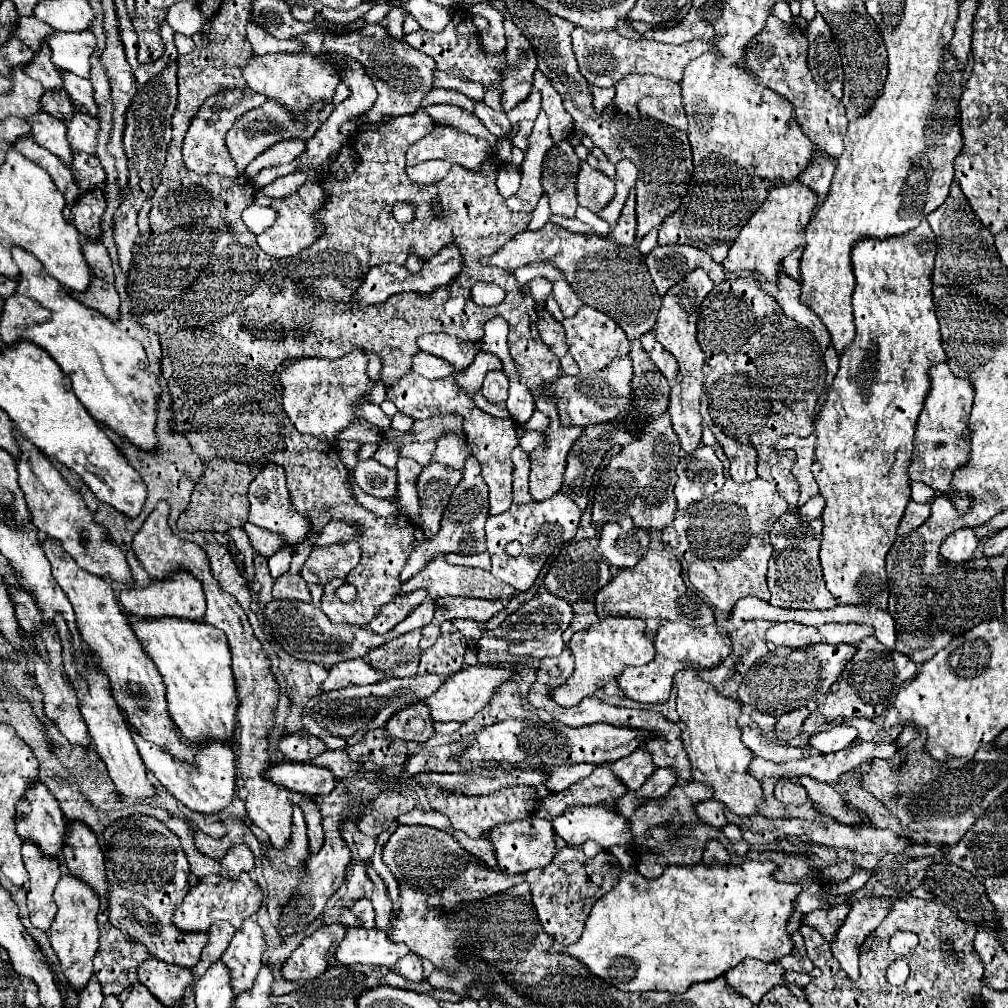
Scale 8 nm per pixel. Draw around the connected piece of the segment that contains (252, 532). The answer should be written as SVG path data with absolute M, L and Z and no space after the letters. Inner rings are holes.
M251 523L243 525L243 529L245 529L245 533L249 535L251 545L253 545L255 551L259 553L259 555L255 555L255 565L267 563L267 557L271 557L279 547L287 545L287 543L281 539L281 535L275 535L275 533L271 533L271 531L259 529L259 527L251 525ZM261 555L265 555L265 557L261 557Z

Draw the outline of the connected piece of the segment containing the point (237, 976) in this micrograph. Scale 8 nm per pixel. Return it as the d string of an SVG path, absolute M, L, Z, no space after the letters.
M253 917L243 919L243 927L235 931L221 961L231 969L235 995L249 989L261 969L261 955L265 951L265 935Z

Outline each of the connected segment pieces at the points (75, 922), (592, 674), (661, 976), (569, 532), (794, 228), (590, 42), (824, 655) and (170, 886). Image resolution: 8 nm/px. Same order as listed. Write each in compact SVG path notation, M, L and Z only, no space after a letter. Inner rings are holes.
M65 871L61 881L55 887L55 903L57 903L57 915L49 927L49 939L51 947L57 953L61 961L63 975L69 979L69 983L79 991L87 985L89 977L93 975L93 955L97 951L99 943L99 929L97 929L97 911L99 911L99 897L93 893L95 889L85 883L81 877L75 877L73 873Z
M603 617L595 625L591 625L589 629L573 633L567 647L573 653L575 671L563 685L553 687L549 691L549 697L561 707L573 707L583 697L593 695L605 683L609 683L617 675L621 675L621 671L627 665L645 665L645 663L649 663L655 655L655 647L653 647L653 641L649 641L643 631L645 631L645 621L641 621L641 619Z
M745 861L741 865L721 865L721 863L713 863L709 867L705 867L703 863L697 863L697 865L669 865L661 877L657 879L645 879L641 873L637 871L623 871L621 873L621 879L619 883L607 893L603 895L601 899L597 899L597 903L593 905L591 909L591 915L587 917L587 923L585 923L585 931L581 935L581 939L573 945L569 945L565 949L565 953L577 961L581 961L589 973L597 975L599 979L615 985L617 989L621 991L669 991L669 993L685 993L687 987L691 987L693 983L701 983L701 981L711 981L711 979L717 979L721 977L727 969L739 965L743 959L751 957L751 959L761 959L761 961L777 961L785 955L791 953L793 949L793 943L789 939L789 933L785 929L787 925L787 919L793 911L793 899L797 897L797 893L801 891L801 885L787 885L787 883L777 883L771 873L777 869L775 863L757 863L757 861Z
M557 493L545 501L533 501L529 505L511 505L507 511L499 515L489 515L487 519L487 551L491 555L491 573L515 587L517 591L527 591L533 581L537 579L541 567L545 565L547 557L561 545L575 537L579 521L581 521L581 509L577 503L573 503L563 493ZM509 541L519 541L523 545L523 551L519 557L511 559L505 555L505 545Z
M799 181L771 187L765 203L751 215L731 245L729 255L723 261L725 271L759 271L769 283L777 285L779 273L783 271L783 259L791 251L805 247L805 225L815 211L815 203L817 197L813 191L803 187Z
M575 27L571 37L573 37L573 51L577 57L581 75L591 85L597 85L597 87L609 87L617 79L621 79L621 75L629 75L629 73L651 73L651 75L679 83L687 61L713 49L713 43L707 43L701 39L693 39L683 45L665 45L657 41L631 41L621 37L617 31L587 31L583 27Z
M815 643L813 647L789 649L777 647L767 657L761 657L743 677L739 685L739 699L745 705L751 705L759 713L781 717L787 711L799 707L815 707L817 701L831 691L831 685L839 679L845 663L853 657L853 645L829 645L829 643ZM813 661L819 665L811 667Z
M171 833L169 837L167 837L167 835L157 835L157 837L155 837L155 847L153 847L153 843L151 843L151 847L109 847L109 845L107 845L107 847L105 847L105 875L107 875L107 881L109 881L109 921L111 921L111 925L117 927L117 929L119 929L123 935L127 935L129 939L143 943L153 957L163 959L163 961L167 961L167 963L175 963L175 965L183 965L183 967L189 967L189 969L191 969L193 963L197 963L197 959L199 959L199 955L201 955L201 949L203 949L205 943L207 943L207 935L205 935L205 933L199 933L199 931L181 931L181 929L177 929L175 923L173 923L173 911L175 911L177 903L181 903L181 899L183 899L183 897L187 895L187 891L189 891L189 861L187 861L187 857L185 857L185 851L183 851L181 845L179 845L179 839Z

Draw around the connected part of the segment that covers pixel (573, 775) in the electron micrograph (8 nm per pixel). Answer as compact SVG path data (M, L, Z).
M581 763L581 765L563 765L563 767L555 767L553 775L549 775L549 789L553 793L567 789L569 785L573 785L579 779L585 779L587 775L591 775L593 765L589 763Z

